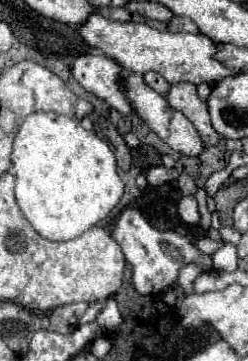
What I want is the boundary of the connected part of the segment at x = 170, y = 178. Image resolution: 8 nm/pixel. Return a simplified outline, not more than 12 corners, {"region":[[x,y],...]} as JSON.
{"region":[[154,166],[148,170],[150,186],[178,180],[178,170]]}

